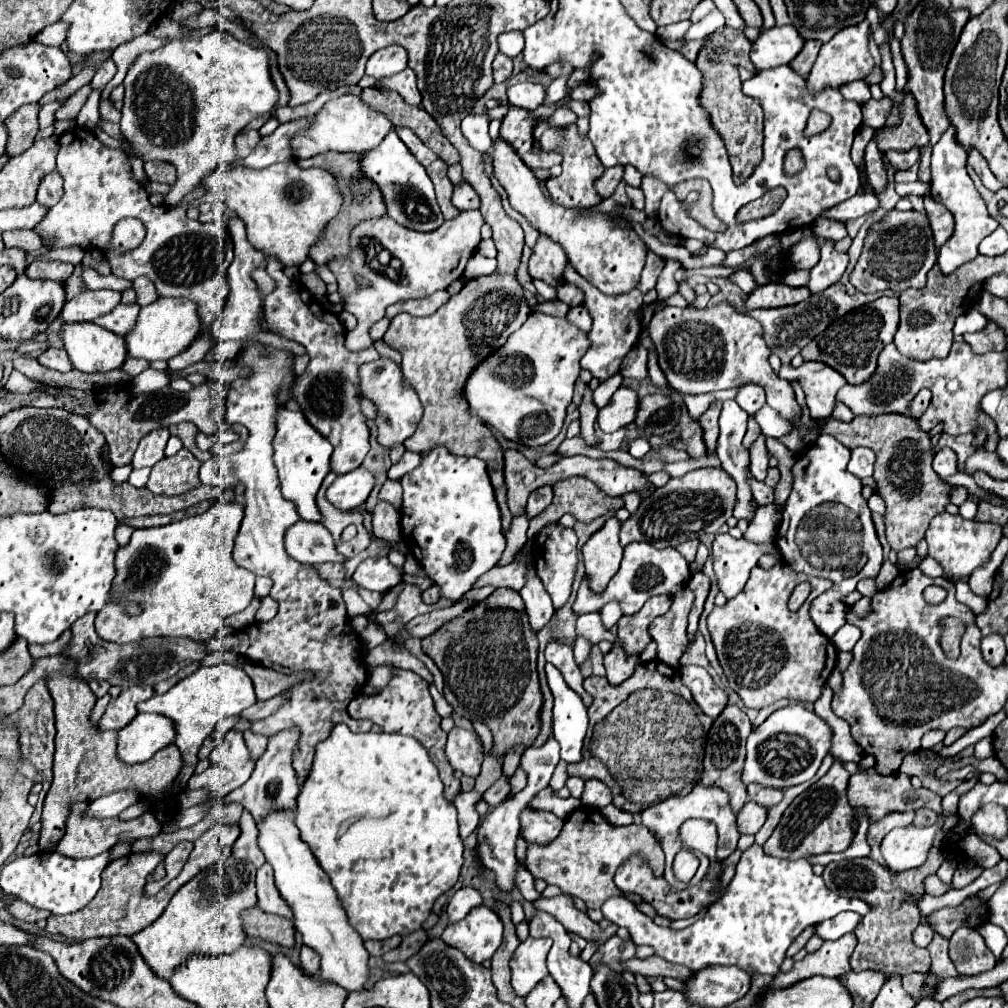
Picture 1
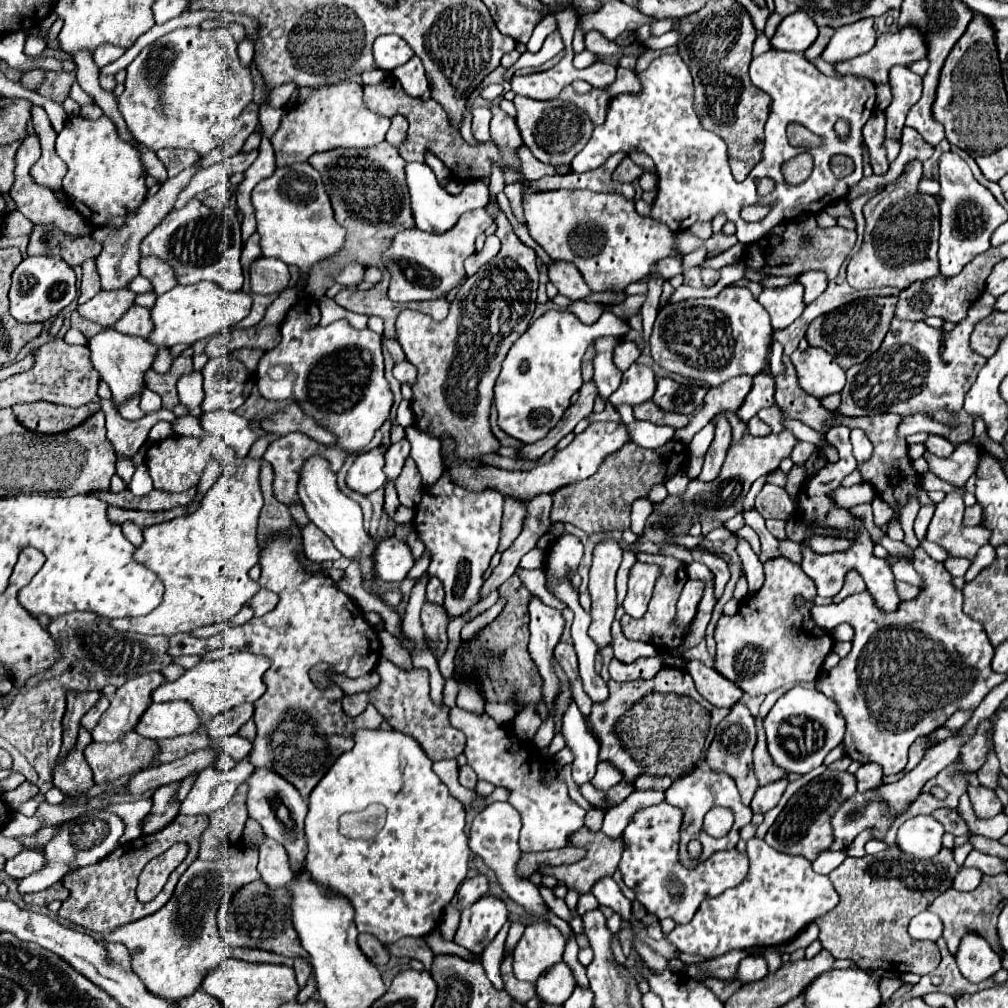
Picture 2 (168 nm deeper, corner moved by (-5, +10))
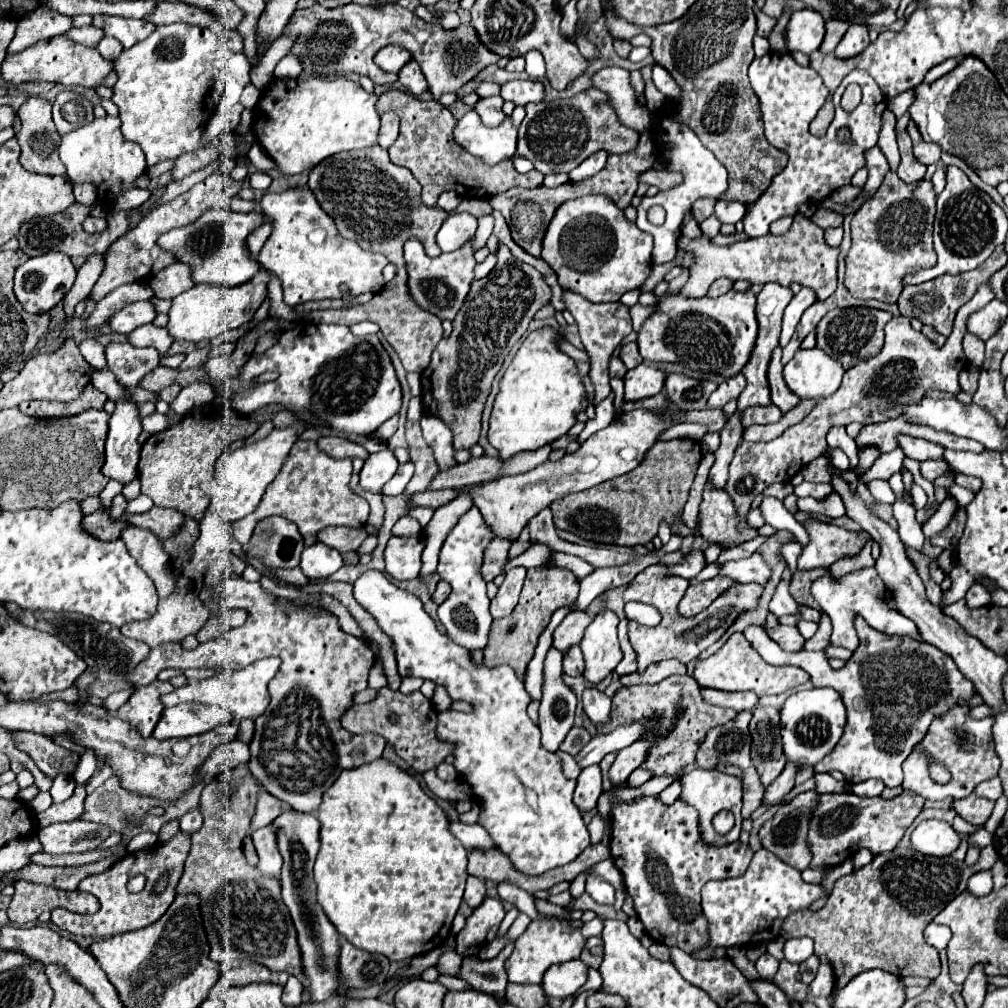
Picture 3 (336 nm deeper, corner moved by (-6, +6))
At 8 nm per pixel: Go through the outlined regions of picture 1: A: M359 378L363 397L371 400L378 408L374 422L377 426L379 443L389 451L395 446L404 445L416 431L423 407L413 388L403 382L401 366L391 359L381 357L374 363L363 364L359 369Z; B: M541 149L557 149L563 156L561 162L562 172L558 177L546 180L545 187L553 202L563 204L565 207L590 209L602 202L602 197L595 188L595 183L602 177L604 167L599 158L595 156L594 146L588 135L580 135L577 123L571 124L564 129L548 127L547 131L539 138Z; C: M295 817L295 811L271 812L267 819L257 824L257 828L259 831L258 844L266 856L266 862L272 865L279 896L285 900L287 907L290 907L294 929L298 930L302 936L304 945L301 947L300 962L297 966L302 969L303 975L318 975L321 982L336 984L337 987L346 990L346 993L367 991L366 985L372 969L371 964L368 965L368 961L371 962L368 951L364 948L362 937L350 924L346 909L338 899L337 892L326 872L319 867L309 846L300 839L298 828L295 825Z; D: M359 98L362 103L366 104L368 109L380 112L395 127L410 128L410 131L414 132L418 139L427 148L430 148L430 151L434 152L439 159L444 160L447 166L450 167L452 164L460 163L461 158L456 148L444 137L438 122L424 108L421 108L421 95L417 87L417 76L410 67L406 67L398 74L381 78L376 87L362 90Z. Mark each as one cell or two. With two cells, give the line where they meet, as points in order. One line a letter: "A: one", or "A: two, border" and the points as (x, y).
A: one
B: one
C: two, border (304, 945), (308, 946), (318, 957), (317, 974)
D: two, border (376, 86), (393, 89), (407, 103), (420, 105)

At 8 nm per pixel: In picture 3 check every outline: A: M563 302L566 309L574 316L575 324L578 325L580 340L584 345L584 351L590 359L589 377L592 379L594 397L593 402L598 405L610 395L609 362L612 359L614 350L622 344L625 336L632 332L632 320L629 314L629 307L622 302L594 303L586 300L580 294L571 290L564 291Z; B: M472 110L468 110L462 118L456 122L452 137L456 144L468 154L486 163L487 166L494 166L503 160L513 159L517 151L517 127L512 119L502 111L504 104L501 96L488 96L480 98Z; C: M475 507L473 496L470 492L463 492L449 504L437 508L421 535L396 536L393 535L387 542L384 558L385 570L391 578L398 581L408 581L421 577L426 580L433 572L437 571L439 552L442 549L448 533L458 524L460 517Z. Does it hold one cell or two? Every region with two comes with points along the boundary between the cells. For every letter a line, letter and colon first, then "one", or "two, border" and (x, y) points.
A: one
B: two, border (473, 109), (480, 119), (489, 126), (494, 126), (507, 117)
C: two, border (421, 534), (425, 538), (425, 545), (420, 557), (419, 576)

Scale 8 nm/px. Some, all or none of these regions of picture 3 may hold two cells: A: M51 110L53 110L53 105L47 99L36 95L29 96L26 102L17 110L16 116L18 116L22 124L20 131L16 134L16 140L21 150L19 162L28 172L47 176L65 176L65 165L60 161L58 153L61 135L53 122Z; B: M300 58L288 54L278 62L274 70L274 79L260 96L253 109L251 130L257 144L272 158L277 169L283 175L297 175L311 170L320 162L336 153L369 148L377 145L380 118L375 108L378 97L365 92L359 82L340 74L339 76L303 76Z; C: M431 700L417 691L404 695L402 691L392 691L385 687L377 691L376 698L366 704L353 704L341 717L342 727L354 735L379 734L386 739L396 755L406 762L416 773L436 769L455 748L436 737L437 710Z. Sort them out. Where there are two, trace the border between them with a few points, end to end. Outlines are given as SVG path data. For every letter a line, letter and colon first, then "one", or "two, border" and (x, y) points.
A: one
B: two, border (301, 75), (292, 78), (274, 78)
C: one

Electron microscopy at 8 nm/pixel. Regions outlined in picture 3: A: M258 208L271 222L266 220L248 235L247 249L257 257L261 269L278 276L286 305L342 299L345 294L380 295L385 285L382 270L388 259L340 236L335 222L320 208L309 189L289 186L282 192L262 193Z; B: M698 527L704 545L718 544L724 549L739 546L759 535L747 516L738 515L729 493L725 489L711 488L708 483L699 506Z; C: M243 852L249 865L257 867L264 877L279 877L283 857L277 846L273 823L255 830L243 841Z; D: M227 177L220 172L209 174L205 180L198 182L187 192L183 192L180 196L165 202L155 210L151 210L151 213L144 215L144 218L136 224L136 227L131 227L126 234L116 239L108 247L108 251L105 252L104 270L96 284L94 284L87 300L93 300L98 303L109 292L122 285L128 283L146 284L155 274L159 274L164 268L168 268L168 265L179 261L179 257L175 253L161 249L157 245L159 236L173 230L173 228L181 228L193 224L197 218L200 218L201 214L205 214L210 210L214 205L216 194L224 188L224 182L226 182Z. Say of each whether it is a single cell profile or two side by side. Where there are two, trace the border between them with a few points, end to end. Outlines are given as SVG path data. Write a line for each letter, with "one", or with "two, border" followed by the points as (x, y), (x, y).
A: two, border (272, 222), (272, 229), (264, 240), (257, 256)
B: one
C: two, border (251, 835), (258, 858), (257, 866)
D: one

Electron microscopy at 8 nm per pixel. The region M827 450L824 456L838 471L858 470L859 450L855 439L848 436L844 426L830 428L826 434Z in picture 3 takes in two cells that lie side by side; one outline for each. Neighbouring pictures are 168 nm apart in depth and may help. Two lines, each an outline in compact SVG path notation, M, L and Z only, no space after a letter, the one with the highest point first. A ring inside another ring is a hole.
M835 426L830 428L826 434L827 447L838 448L848 456L851 468L858 470L857 464L859 463L859 450L855 439L848 436L844 426Z
M827 447L824 456L827 457L829 463L832 463L832 466L835 466L838 471L854 470L851 468L851 463L849 462L848 456L846 456L846 454L838 448Z

